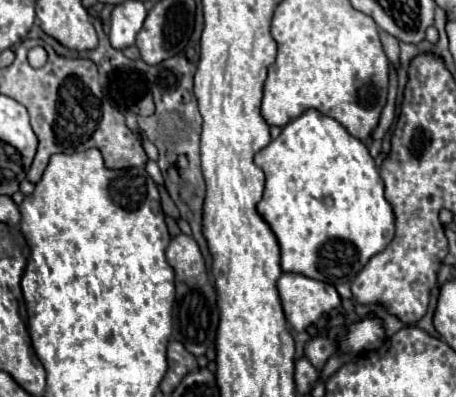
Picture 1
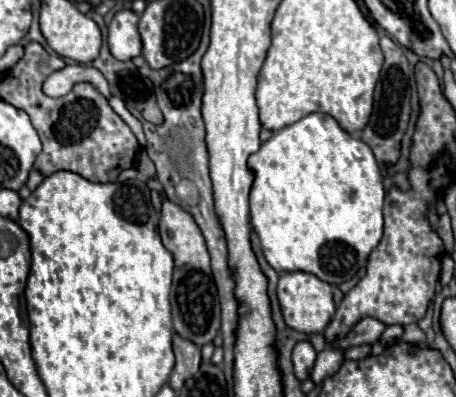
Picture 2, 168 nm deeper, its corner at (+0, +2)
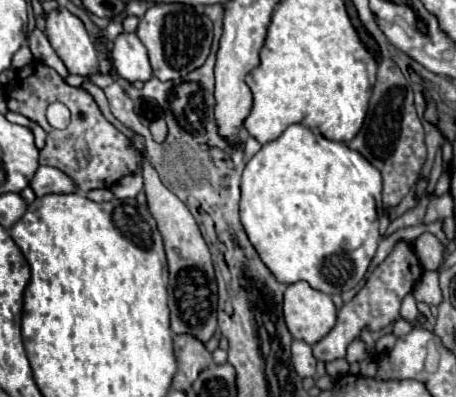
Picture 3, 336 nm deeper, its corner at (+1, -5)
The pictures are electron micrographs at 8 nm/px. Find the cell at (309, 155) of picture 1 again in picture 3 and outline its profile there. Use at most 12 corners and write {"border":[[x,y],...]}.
{"border":[[290,125],[240,219],[280,283],[334,295],[378,249],[382,175]]}

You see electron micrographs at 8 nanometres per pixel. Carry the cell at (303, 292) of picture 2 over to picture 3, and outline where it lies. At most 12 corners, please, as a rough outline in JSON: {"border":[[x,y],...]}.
{"border":[[298,281],[284,293],[294,339],[314,345],[334,327],[330,295]]}

